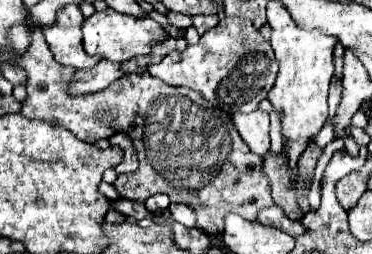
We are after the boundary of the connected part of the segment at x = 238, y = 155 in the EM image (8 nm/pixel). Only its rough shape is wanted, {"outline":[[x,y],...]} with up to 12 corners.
{"outline":[[43,32],[23,116],[81,142],[127,132],[121,198],[167,194],[221,236],[273,206],[263,158],[195,90],[145,74],[69,96]]}

